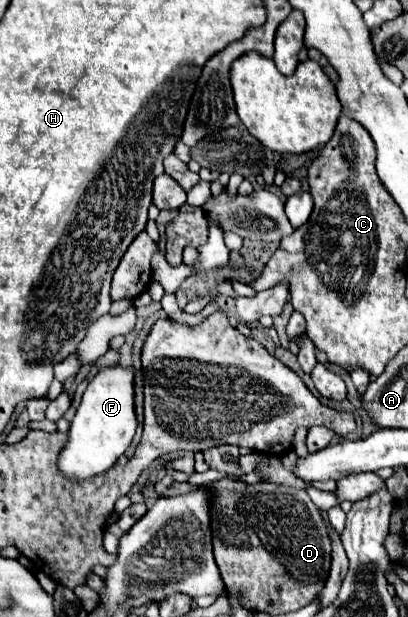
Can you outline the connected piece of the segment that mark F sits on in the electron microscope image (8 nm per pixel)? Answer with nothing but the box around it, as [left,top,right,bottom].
[59,365,137,479]

